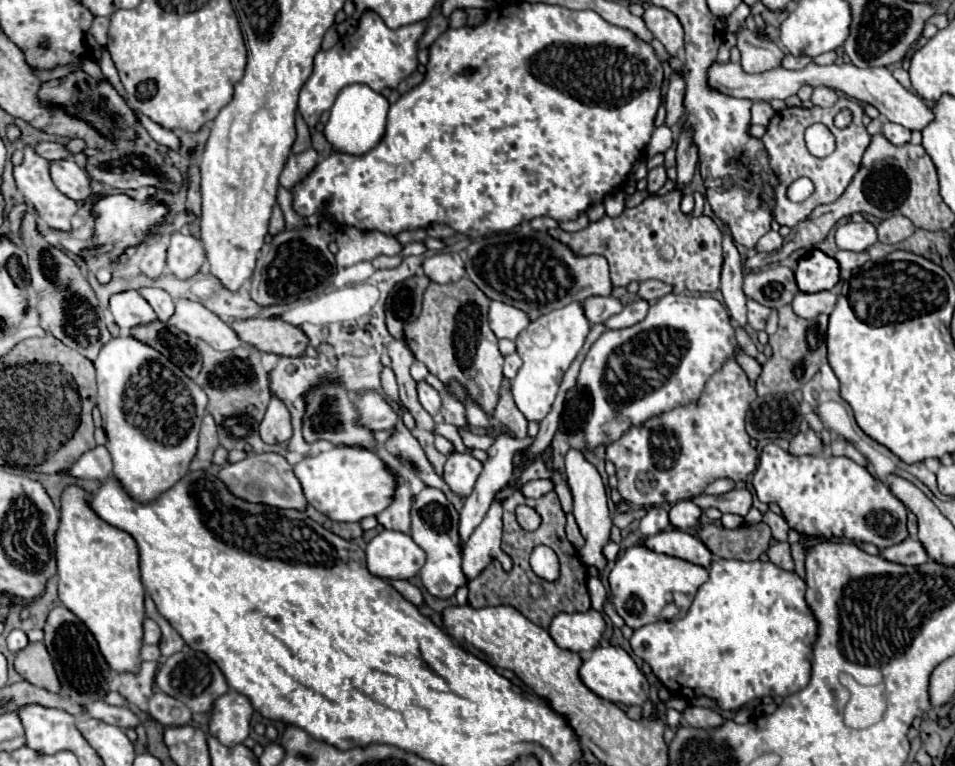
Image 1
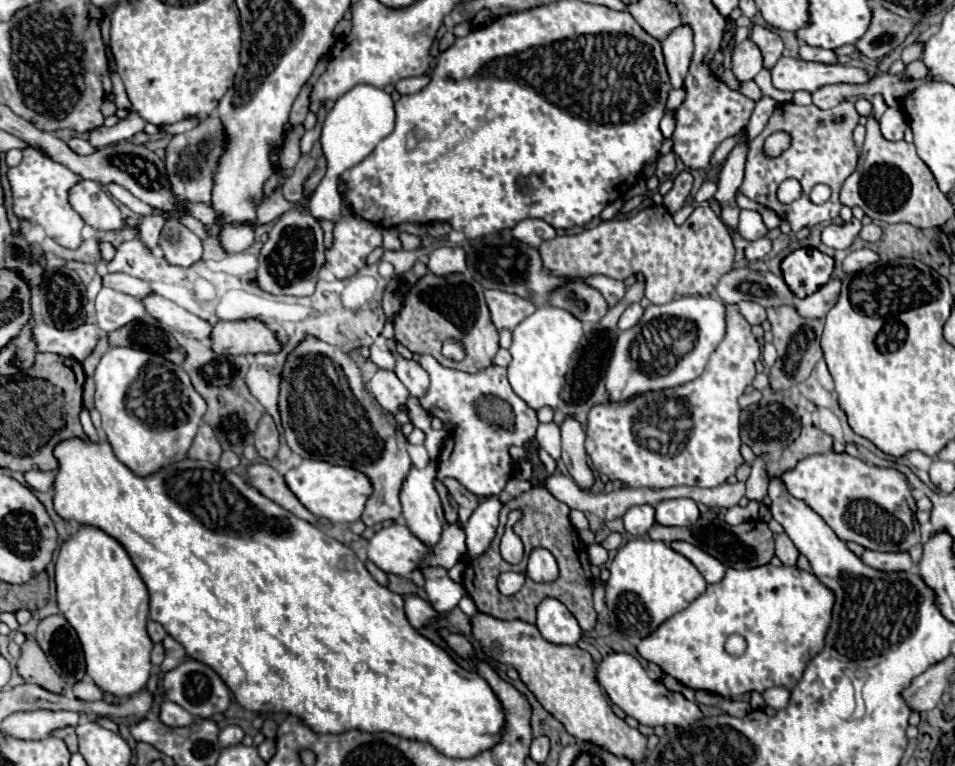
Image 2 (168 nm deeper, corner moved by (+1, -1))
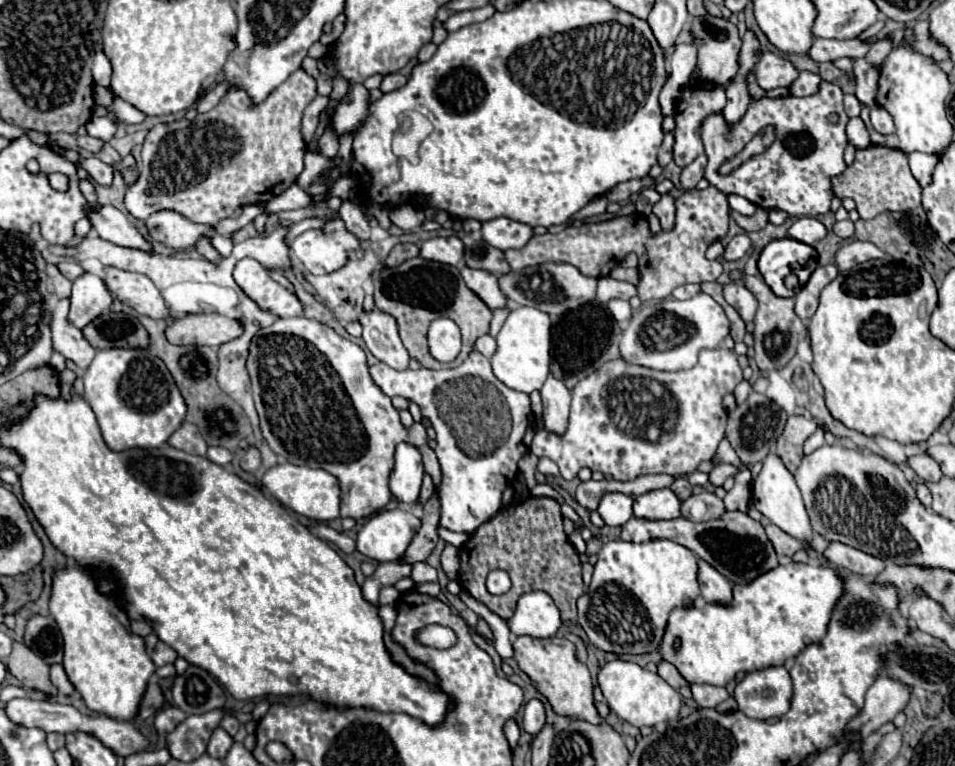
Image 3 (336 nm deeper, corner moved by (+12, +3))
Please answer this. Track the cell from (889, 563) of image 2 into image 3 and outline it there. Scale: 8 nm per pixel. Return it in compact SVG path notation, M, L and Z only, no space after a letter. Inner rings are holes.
M830 543L824 549L822 557L834 567L848 569L852 573L868 575L868 577L874 577L874 575L878 575L878 571L884 569L884 561L880 561L872 555L866 555L854 547L848 547L844 543Z

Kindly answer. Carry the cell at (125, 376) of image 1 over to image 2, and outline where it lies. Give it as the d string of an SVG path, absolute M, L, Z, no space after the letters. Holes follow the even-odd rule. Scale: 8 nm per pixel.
M111 347L95 373L95 407L103 419L103 433L115 457L135 475L149 477L159 469L183 461L207 411L189 375L175 363L131 347Z

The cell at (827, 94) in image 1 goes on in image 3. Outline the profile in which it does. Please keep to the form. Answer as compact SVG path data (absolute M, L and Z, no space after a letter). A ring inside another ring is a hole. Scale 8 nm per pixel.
M802 71L794 81L792 85L788 87L788 91L796 97L806 97L806 95L812 95L814 91L818 91L818 83L820 83L820 77L814 75L814 73L808 73L808 71Z

